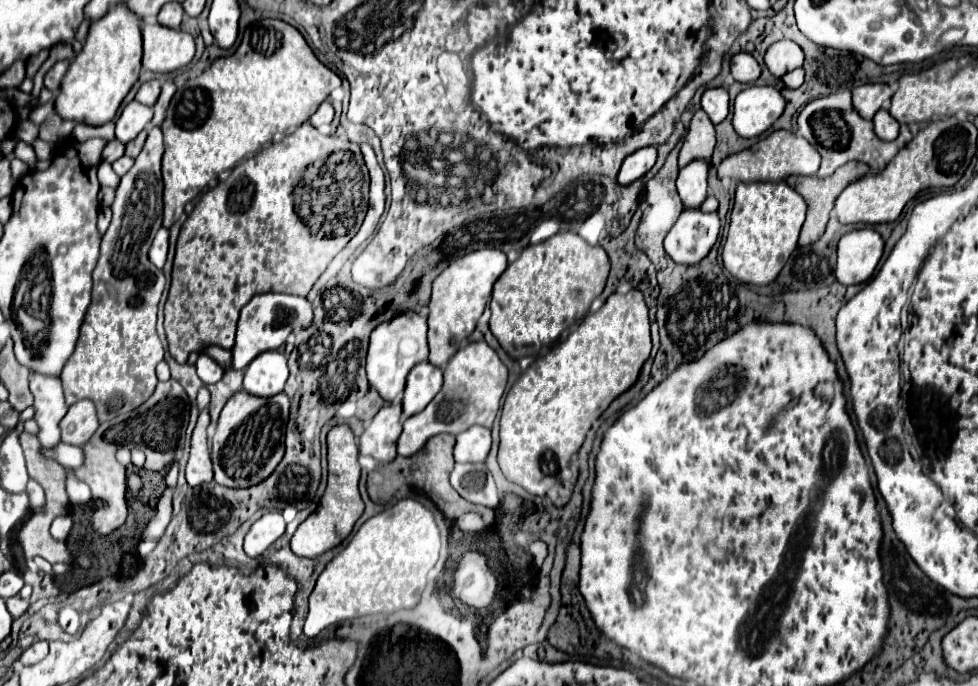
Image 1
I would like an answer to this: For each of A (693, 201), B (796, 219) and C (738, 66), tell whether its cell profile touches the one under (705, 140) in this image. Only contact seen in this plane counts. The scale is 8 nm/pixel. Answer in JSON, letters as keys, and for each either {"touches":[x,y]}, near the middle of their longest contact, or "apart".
{"A":{"touches":[695,159]},"B":"apart","C":"apart"}

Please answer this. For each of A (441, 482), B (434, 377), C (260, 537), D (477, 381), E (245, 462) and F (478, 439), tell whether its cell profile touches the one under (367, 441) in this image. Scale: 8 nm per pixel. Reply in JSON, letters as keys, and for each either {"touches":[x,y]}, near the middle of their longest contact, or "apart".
{"A":{"touches":[390,461]},"B":{"touches":[401,411]},"C":"apart","D":{"touches":[398,437]},"E":"apart","F":"apart"}

